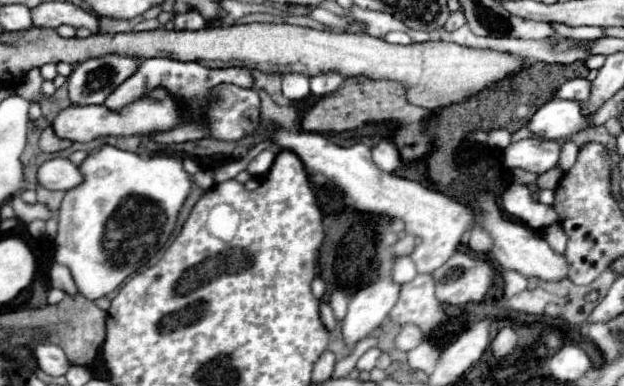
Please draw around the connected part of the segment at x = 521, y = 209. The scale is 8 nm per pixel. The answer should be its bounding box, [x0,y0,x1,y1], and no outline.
[501,184,559,230]

